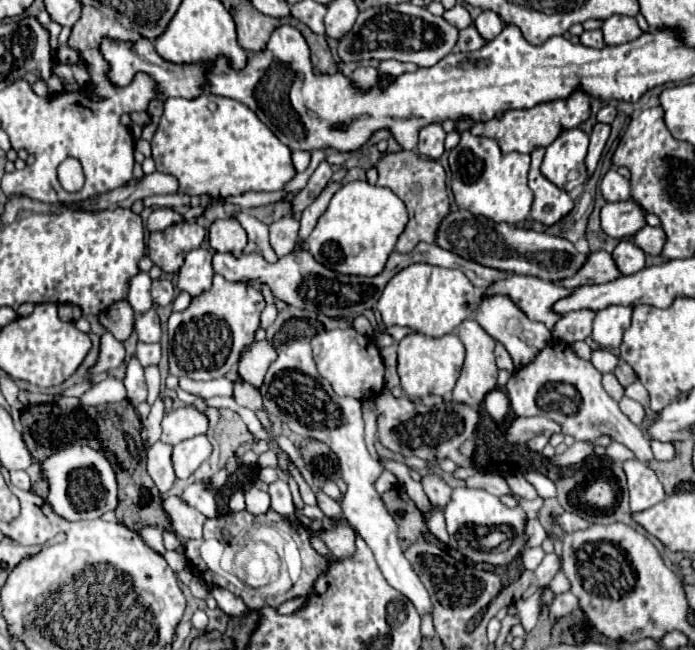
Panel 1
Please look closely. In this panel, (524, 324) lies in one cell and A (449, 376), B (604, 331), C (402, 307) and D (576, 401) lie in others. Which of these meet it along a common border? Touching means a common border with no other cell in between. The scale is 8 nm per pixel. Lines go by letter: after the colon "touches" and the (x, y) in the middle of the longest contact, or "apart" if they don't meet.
A: apart
B: apart
C: touches (477, 305)
D: touches (535, 357)

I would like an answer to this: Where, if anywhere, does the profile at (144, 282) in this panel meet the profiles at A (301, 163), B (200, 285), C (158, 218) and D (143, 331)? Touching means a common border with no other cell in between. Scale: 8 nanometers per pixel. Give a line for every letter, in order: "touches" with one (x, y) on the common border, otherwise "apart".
A: apart
B: apart
C: apart
D: touches (145, 311)

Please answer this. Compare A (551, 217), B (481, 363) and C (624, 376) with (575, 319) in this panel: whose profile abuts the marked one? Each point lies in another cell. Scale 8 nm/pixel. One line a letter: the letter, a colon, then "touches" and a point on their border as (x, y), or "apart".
A: apart
B: apart
C: apart

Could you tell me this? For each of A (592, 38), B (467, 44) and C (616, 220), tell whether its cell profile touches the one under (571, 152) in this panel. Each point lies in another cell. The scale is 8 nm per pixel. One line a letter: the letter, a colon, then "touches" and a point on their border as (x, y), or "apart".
A: apart
B: apart
C: apart

